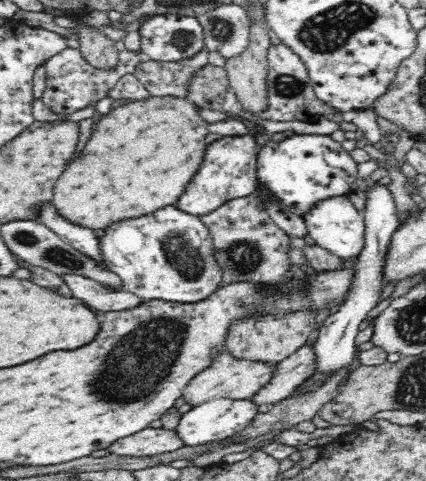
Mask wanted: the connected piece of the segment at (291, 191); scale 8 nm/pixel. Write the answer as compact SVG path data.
M290 133L282 137L271 137L258 149L256 164L258 187L253 193L254 200L258 201L258 208L261 212L269 214L270 206L279 206L282 212L294 213L294 216L304 218L310 209L316 208L322 201L344 197L352 192L357 180L356 166L358 163L351 157L351 153L330 135Z

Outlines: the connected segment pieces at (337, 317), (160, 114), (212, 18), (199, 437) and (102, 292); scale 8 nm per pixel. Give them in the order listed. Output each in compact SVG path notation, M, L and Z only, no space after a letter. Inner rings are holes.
M370 184L365 190L366 206L363 210L365 216L365 245L362 252L353 262L353 274L351 284L347 290L346 299L338 307L338 312L328 315L323 326L319 328L318 339L314 344L317 356L316 372L303 382L303 388L312 388L322 382L324 374L338 370L342 366L349 366L356 356L356 338L366 323L368 312L378 305L380 296L385 286L384 266L393 244L393 234L401 224L401 217L397 212L394 198L388 187L381 184Z
M172 96L130 100L112 108L96 124L84 150L58 178L52 198L56 212L72 225L105 231L118 221L146 217L165 206L173 206L202 162L202 150L207 145L205 136L209 133L206 124L195 103Z
M234 3L223 4L214 10L209 10L206 14L199 14L195 17L202 25L206 48L209 51L214 50L214 52L220 53L225 60L241 55L251 41L251 20L245 7Z
M213 397L208 399L207 402L200 403L199 406L192 407L186 414L182 415L176 431L188 446L229 438L240 433L254 420L254 417L259 414L258 408L258 404L250 399Z
M66 275L63 278L66 280L66 285L75 292L74 297L92 310L104 313L120 312L134 310L134 308L146 304L146 301L136 294L128 292L124 286L120 289L112 289L94 279L82 276Z

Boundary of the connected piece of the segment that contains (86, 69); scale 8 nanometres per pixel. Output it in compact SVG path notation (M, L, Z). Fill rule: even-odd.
M65 48L61 53L55 54L46 65L45 89L41 100L52 112L70 115L77 110L82 110L90 105L95 106L101 98L106 98L108 92L122 76L133 74L140 63L148 60L146 54L139 50L123 50L120 53L120 66L118 70L96 70L94 66L81 55L79 49Z

